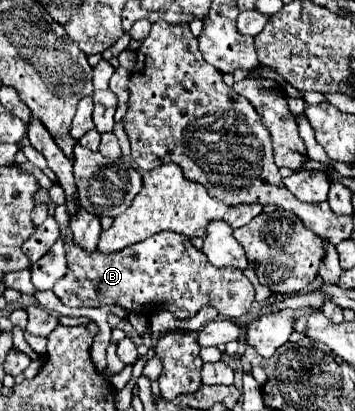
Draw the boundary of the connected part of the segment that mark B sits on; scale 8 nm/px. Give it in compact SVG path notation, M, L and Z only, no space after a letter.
M160 231L140 243L130 245L128 249L110 253L110 255L104 255L98 251L88 255L88 253L84 253L84 249L74 245L72 241L66 241L66 259L68 259L68 271L54 285L54 293L68 307L120 305L126 311L144 313L144 315L152 315L156 311L170 311L172 315L176 315L178 321L188 321L204 305L214 307L226 319L238 319L244 313L248 313L250 305L254 303L254 287L240 269L214 267L200 249L192 247L188 237L182 237L180 233L174 233L174 231Z

